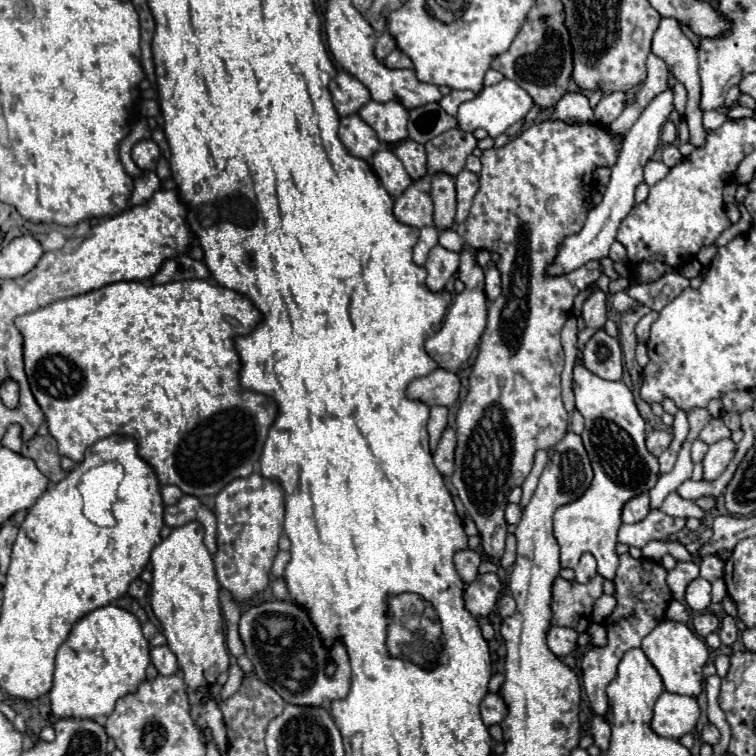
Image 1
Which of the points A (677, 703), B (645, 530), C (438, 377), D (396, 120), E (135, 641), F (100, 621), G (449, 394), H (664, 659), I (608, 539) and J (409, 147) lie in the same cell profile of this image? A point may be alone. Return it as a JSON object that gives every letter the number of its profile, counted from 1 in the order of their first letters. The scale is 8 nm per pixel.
{"A":1,"B":2,"C":3,"D":4,"E":5,"F":5,"G":3,"H":6,"I":7,"J":8}

